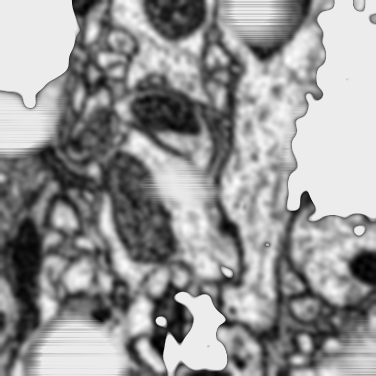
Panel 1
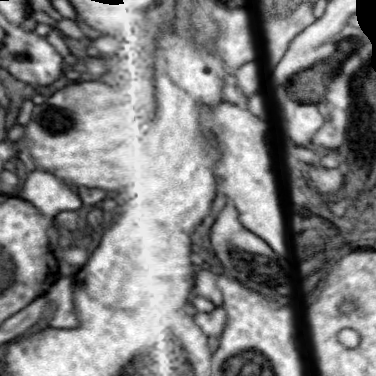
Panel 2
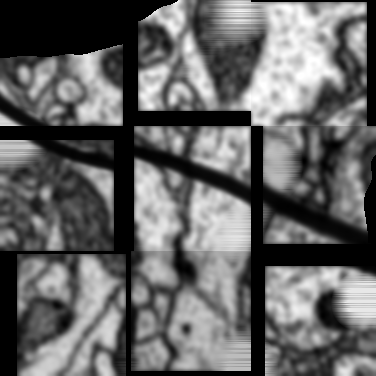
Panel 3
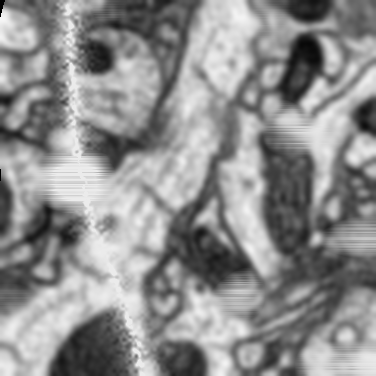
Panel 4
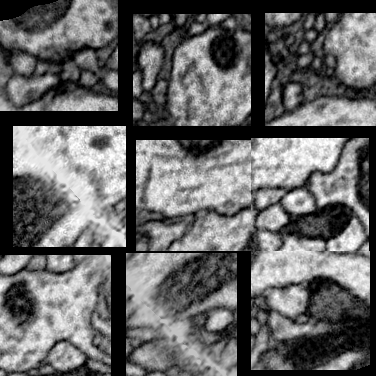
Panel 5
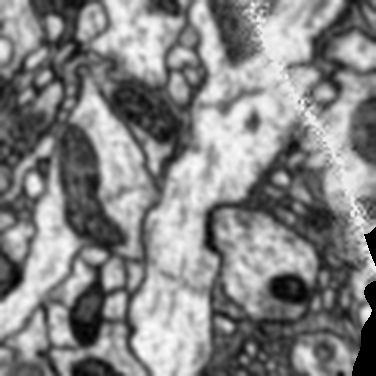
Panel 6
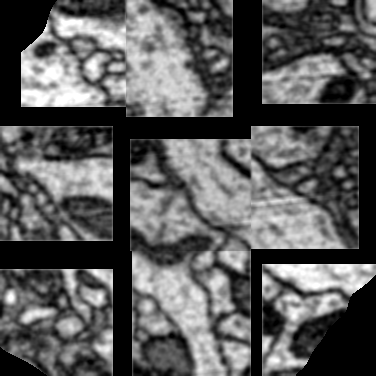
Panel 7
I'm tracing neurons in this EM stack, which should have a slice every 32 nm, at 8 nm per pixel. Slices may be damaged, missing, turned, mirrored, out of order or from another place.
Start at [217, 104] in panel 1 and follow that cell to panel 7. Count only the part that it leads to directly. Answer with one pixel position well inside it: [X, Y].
[125, 84]

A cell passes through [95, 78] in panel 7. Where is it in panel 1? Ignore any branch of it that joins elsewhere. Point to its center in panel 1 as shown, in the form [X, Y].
[215, 57]

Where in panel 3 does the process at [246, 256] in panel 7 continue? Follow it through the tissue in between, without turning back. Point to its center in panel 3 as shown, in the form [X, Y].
[139, 296]

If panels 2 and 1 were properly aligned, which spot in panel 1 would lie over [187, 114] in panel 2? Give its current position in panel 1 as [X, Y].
[249, 266]

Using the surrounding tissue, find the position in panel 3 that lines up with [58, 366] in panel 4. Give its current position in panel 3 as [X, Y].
[254, 35]

